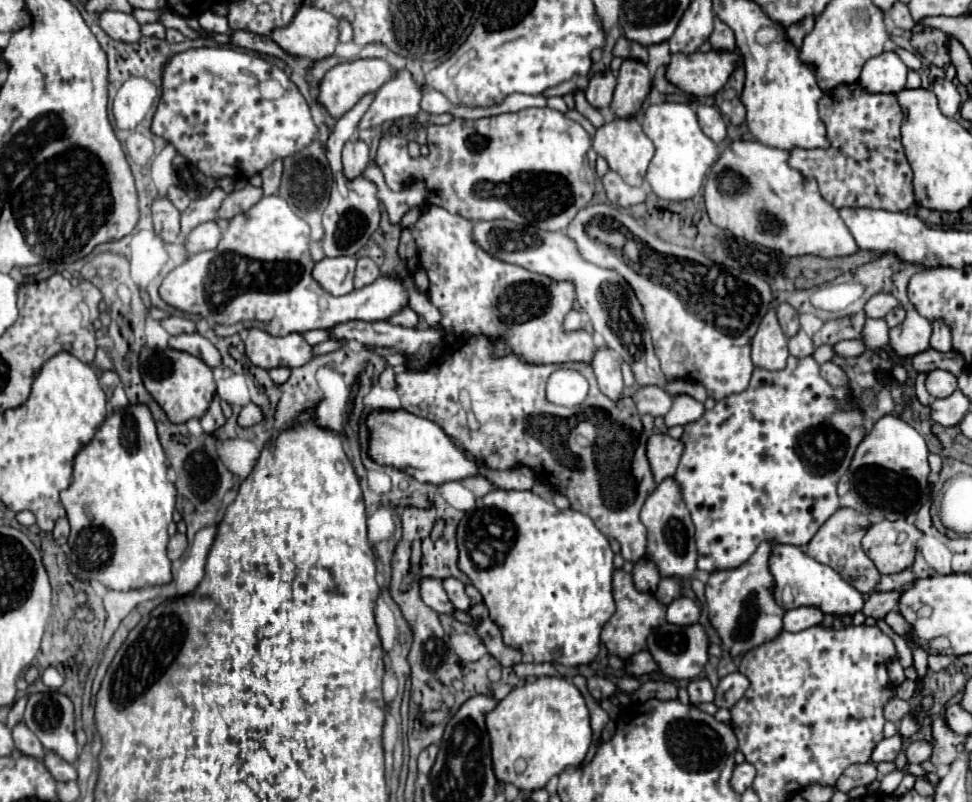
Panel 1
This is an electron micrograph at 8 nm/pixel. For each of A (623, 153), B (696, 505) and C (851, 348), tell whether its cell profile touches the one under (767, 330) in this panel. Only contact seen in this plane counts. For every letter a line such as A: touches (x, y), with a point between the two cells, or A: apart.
A: apart
B: touches (774, 370)
C: apart

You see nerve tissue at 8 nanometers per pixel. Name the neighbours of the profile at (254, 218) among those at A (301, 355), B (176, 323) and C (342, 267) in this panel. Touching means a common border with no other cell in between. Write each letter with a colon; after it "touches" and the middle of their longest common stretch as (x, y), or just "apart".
A: touches (287, 334)
B: touches (189, 315)
C: touches (323, 287)

